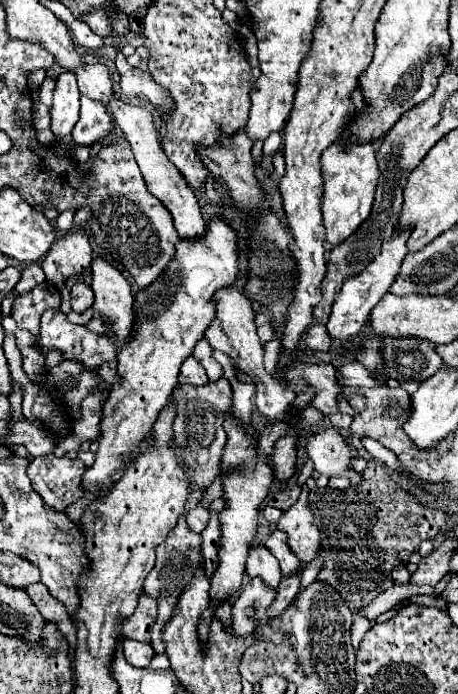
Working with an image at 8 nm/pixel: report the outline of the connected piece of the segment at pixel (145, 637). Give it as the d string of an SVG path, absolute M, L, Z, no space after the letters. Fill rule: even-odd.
M142 593L136 613L128 617L128 621L124 621L124 637L136 639L142 643L150 643L152 625L156 623L156 611L158 611L156 601L152 601L152 597Z

